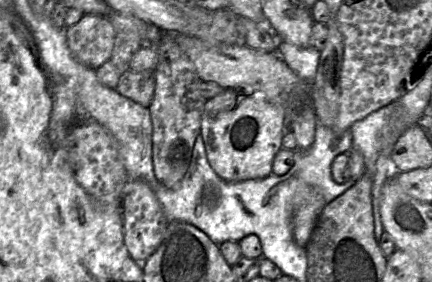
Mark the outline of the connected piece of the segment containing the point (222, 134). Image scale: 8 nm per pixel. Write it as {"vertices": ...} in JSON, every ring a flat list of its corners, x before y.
{"vertices":[[228,88,205,102,200,136,208,162,226,182,263,179,272,174,272,163,282,148,286,116,281,106,253,90]]}

